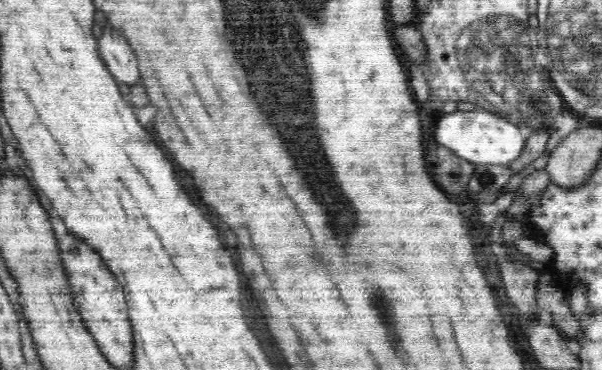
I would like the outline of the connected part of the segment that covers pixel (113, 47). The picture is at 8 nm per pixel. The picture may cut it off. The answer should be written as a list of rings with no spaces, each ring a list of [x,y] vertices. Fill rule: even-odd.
[[[109,24],[99,38],[99,52],[116,81],[125,82],[127,85],[139,82],[139,70],[133,50],[129,48],[127,40],[123,40],[123,36],[119,36],[119,32],[115,32],[115,28],[111,28]]]

